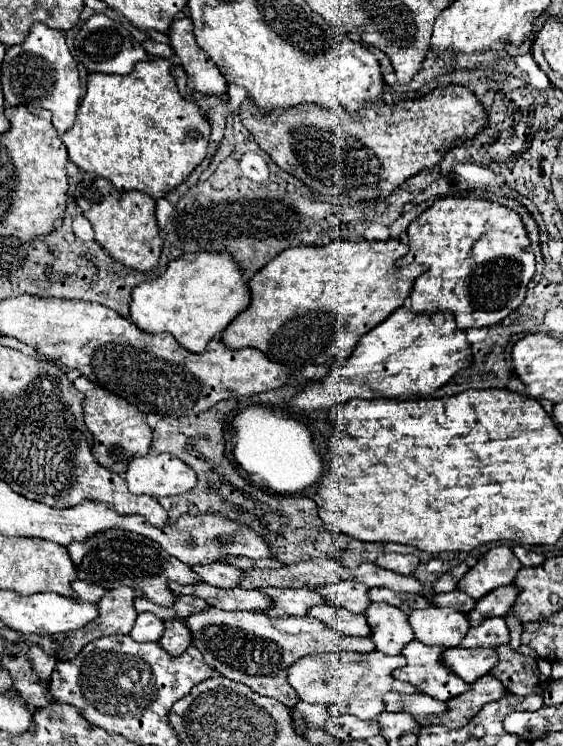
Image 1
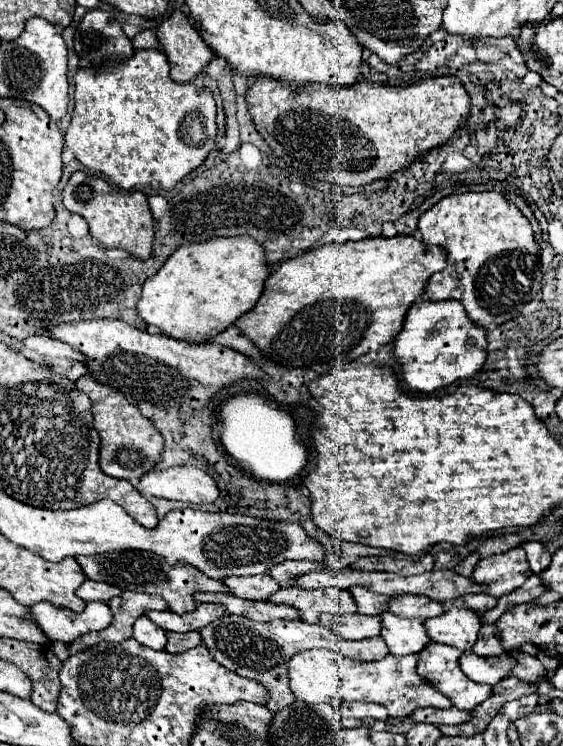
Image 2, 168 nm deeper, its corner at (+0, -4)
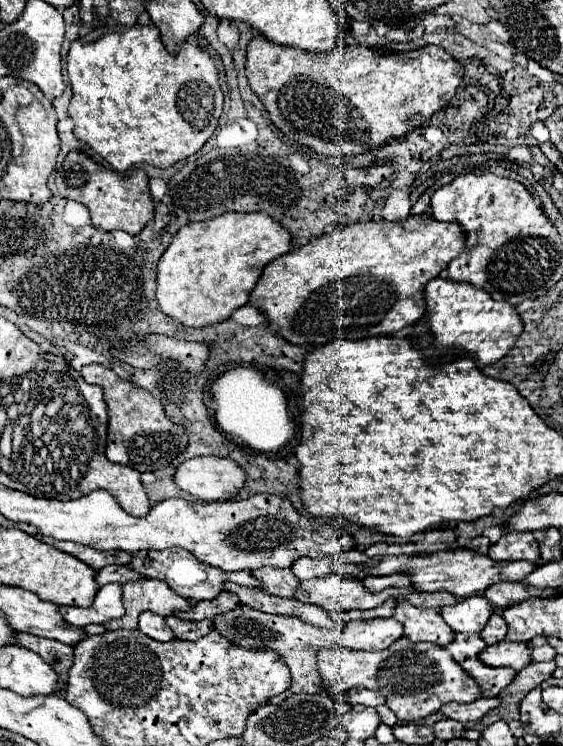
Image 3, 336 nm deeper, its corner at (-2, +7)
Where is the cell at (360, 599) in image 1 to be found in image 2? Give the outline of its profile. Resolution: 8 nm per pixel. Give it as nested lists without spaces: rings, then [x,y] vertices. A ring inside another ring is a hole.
[[[355,585],[349,589],[355,603],[357,603],[357,613],[361,615],[381,615],[383,611],[387,611],[387,595],[377,595],[373,591],[369,591],[367,587]]]

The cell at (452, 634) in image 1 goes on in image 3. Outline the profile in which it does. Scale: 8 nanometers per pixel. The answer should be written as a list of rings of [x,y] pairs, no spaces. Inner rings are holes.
[[[481,594],[469,596],[455,606],[441,608],[443,620],[453,628],[455,634],[477,634],[477,632],[481,632],[485,628],[487,620],[491,618],[491,614],[493,614],[493,606]]]

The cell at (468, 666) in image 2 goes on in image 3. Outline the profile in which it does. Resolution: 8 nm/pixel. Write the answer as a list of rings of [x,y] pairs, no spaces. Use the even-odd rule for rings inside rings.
[[[503,640],[499,644],[487,646],[479,658],[489,666],[509,666],[515,670],[523,670],[531,662],[531,644]]]

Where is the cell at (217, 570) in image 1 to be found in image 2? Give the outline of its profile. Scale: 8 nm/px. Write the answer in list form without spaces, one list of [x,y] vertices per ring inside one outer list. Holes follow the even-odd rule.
[[[267,573],[247,575],[247,577],[229,577],[229,579],[223,579],[223,583],[229,587],[229,591],[235,597],[243,597],[251,601],[265,601],[271,593],[279,589],[277,581],[271,579]]]

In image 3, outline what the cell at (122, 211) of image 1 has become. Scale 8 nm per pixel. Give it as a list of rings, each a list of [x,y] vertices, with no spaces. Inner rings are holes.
[[[71,150],[63,160],[63,166],[57,172],[55,182],[63,198],[81,202],[89,208],[93,226],[101,230],[107,232],[125,230],[131,236],[137,236],[145,228],[145,224],[153,218],[153,198],[149,194],[149,178],[143,168],[133,168],[127,170],[125,174],[119,174],[111,168],[99,166],[87,154]]]

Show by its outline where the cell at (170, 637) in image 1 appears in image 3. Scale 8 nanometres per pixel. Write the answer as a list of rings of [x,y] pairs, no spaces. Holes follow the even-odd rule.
[[[169,616],[167,624],[171,626],[175,638],[181,638],[181,640],[197,640],[213,630],[213,620],[187,622],[187,620],[179,620],[177,616]]]

